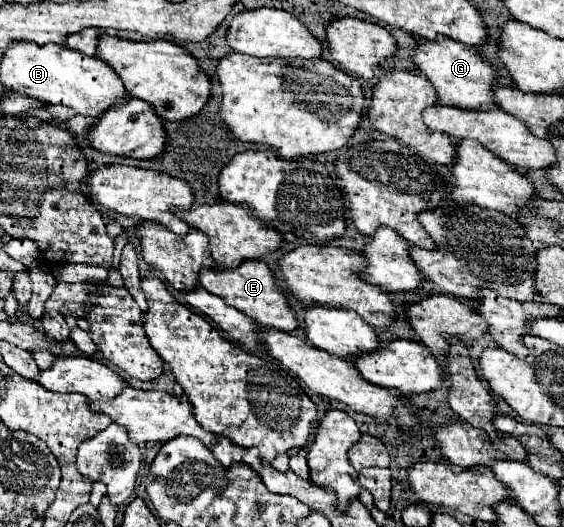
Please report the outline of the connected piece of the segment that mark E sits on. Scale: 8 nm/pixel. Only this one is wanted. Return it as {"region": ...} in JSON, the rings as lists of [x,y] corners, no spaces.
{"region":[[[243,261],[235,269],[225,269],[225,267],[203,267],[199,273],[199,283],[205,287],[209,293],[223,297],[223,301],[235,309],[239,309],[243,315],[251,317],[263,327],[273,327],[279,331],[293,331],[297,329],[297,317],[289,307],[287,293],[285,289],[275,281],[273,271],[263,263],[263,261]]]}

